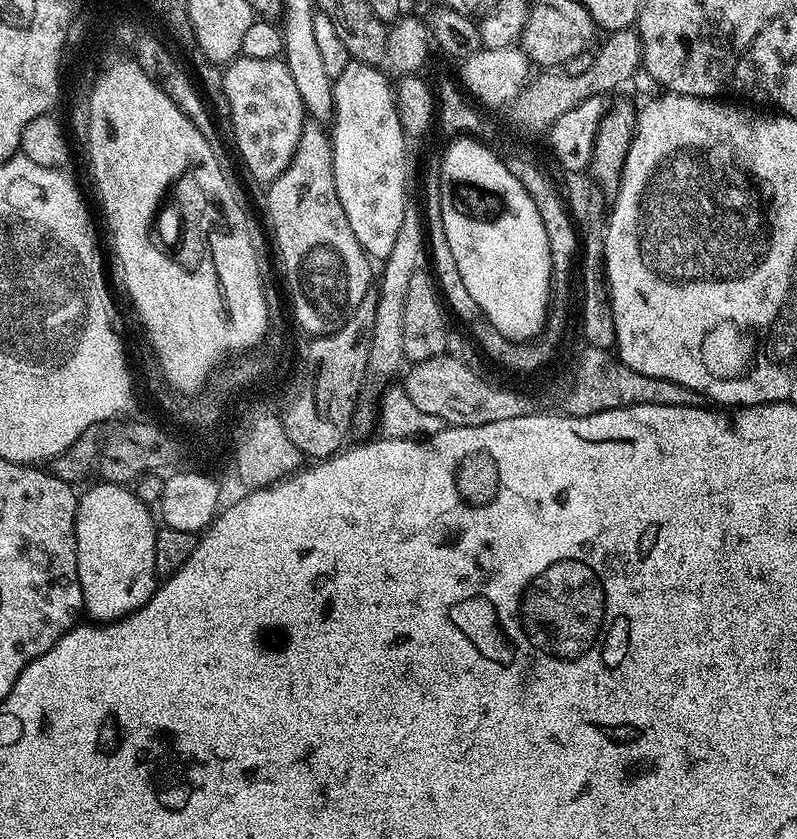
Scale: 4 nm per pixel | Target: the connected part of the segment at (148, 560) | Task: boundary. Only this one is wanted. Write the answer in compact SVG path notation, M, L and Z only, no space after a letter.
M99 482L100 484L96 484L93 486L92 489L89 490L88 493L85 494L85 496L81 495L79 497L78 503L76 505L76 561L78 562L78 578L80 579L80 585L82 586L82 598L84 599L84 612L87 613L87 615L92 615L89 616L93 621L96 622L111 622L114 620L122 620L124 617L129 616L130 613L132 612L139 612L140 607L142 607L147 600L152 597L152 593L156 591L158 587L158 577L156 574L156 563L154 562L154 546L156 545L156 533L158 531L158 524L157 521L154 519L152 521L152 516L150 513L150 508L149 505L144 504L142 501L139 500L139 498L136 496L135 491L131 487L128 486L121 486L119 484L109 484L107 482Z

